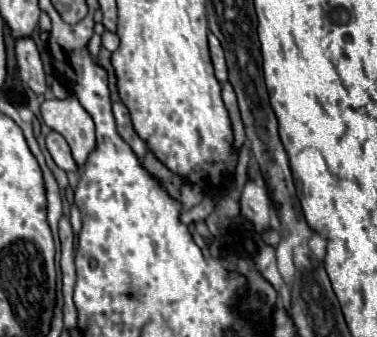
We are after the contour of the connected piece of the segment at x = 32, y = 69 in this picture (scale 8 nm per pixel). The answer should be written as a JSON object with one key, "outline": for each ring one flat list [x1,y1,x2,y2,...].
{"outline":[[16,38,16,60,18,60,18,72,26,82,26,86,30,86,36,94,46,94,48,90,46,74,32,38]]}

